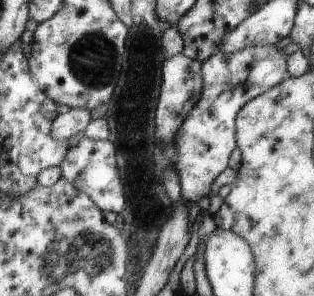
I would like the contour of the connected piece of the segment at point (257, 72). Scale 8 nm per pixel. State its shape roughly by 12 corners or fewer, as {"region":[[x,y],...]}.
{"region":[[276,45],[202,61],[175,151],[181,195],[208,195],[237,113],[289,76]]}

